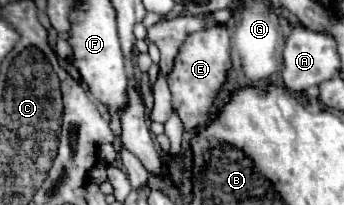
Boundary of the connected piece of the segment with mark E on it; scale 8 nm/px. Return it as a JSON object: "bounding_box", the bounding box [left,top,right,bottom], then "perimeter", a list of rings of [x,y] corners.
{"bounding_box":[168,26,230,130],"perimeter":[[[216,26],[212,30],[200,30],[198,34],[190,34],[168,78],[168,86],[172,92],[172,106],[180,114],[186,130],[204,126],[208,122],[210,104],[226,80],[228,64],[230,64],[230,38],[226,26]]]}

